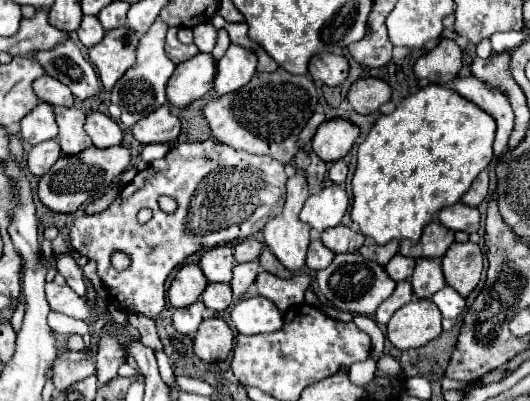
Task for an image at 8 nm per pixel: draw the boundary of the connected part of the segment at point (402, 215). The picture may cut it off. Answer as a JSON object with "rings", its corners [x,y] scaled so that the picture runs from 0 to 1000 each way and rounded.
{"rings":[[[808,212],[766,242],[743,282],[713,292],[694,342],[675,367],[675,416],[664,446],[664,551],[713,611],[725,611],[740,596],[789,601],[796,571],[815,551],[815,536],[845,511],[864,506],[902,431],[925,411],[932,392],[932,327],[936,302],[849,217]]]}

